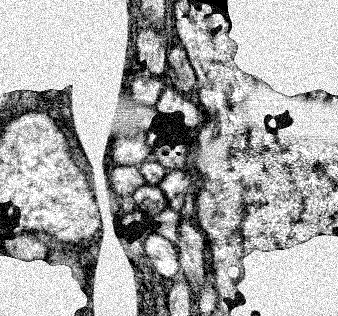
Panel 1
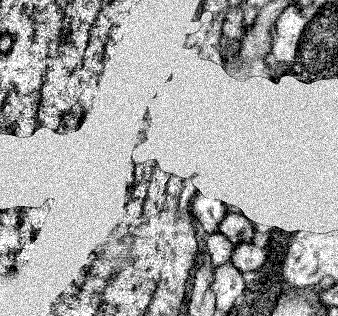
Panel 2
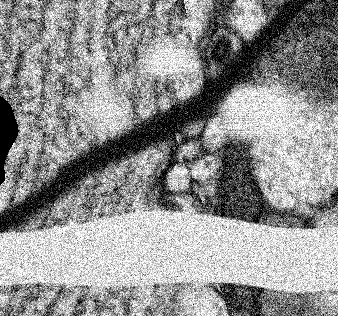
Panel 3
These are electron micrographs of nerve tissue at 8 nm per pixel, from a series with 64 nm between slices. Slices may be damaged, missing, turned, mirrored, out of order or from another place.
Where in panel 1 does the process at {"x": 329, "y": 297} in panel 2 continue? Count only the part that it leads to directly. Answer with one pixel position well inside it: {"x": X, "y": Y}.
{"x": 21, "y": 247}

